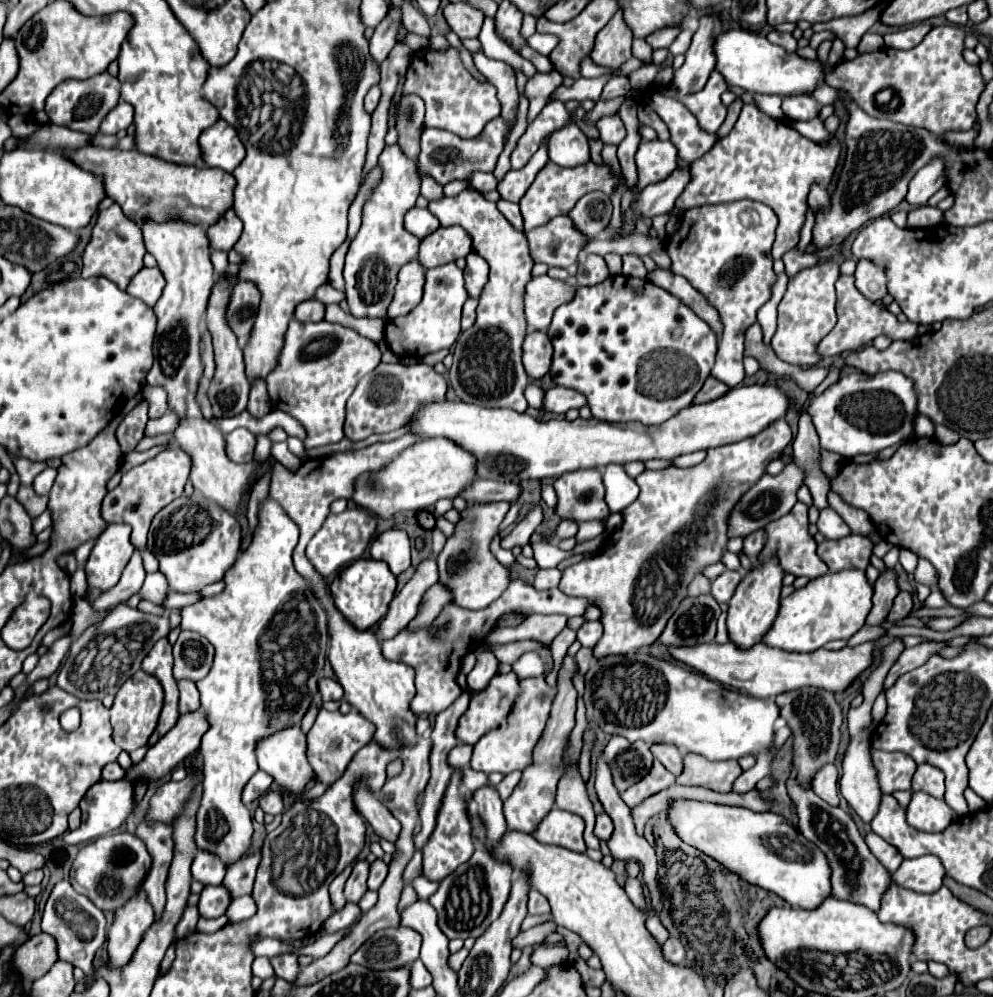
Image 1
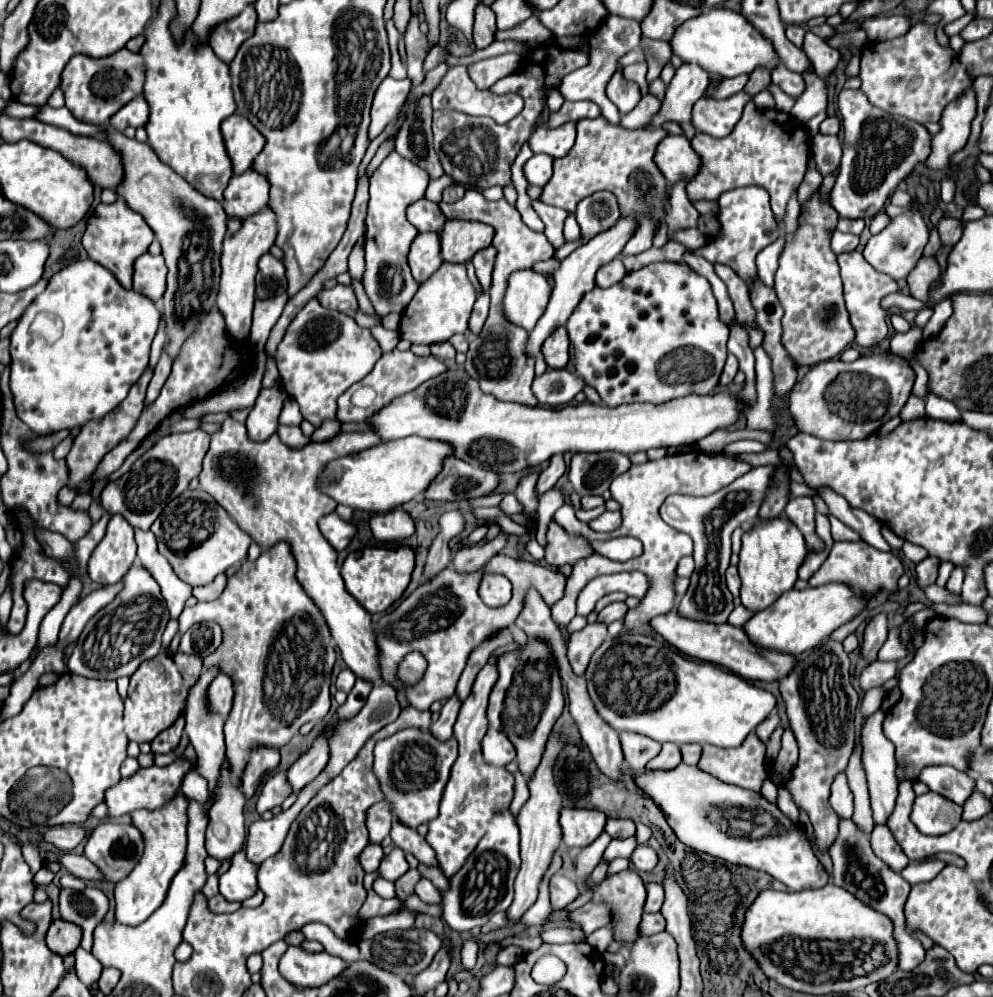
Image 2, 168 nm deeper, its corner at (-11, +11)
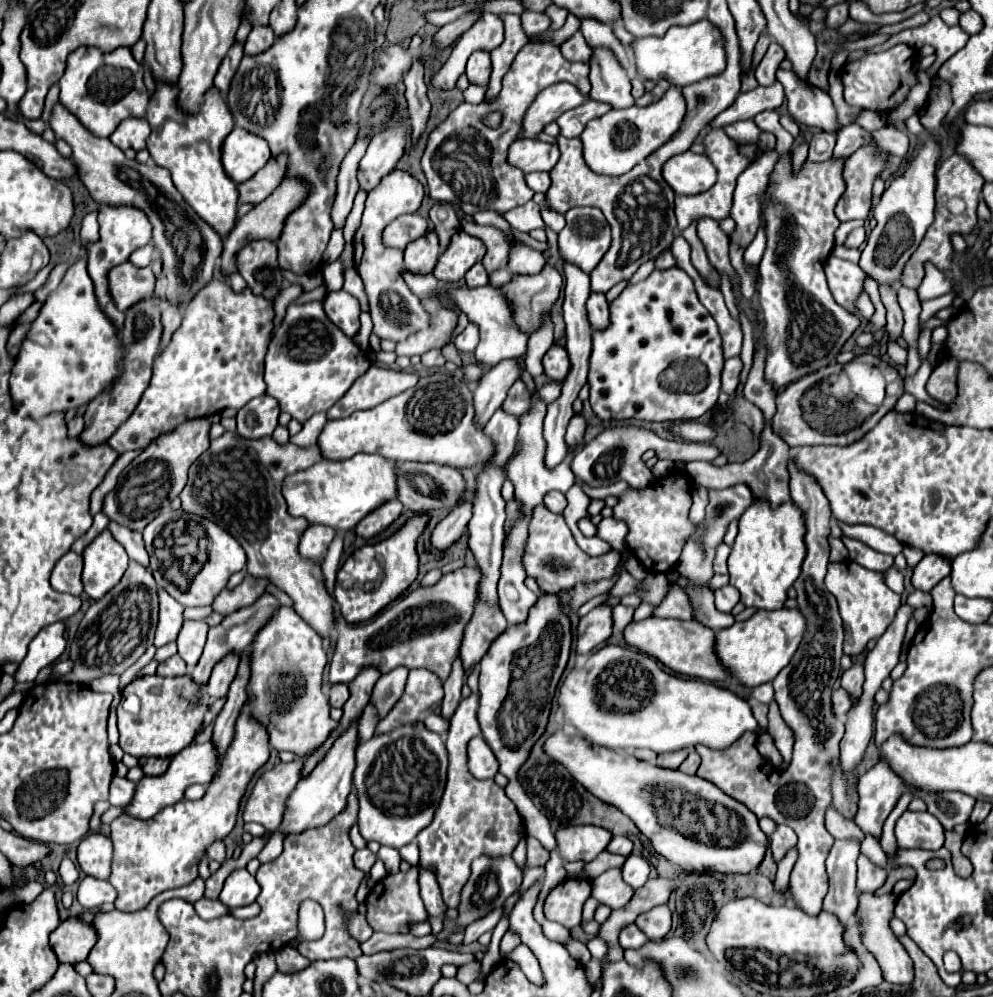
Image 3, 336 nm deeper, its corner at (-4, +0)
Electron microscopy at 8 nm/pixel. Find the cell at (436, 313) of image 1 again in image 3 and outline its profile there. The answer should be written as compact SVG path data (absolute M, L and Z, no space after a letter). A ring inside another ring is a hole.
M430 296L428 300L422 300L424 310L430 316L430 326L414 332L408 336L408 340L402 340L396 344L396 354L398 356L414 356L414 354L424 354L428 350L442 350L446 344L452 342L454 330L458 326L458 314L454 308L444 306L438 296Z

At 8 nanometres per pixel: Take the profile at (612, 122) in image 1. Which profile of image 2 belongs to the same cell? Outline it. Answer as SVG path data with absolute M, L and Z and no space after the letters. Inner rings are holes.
M619 67L607 83L607 97L617 105L619 113L625 115L631 109L635 109L635 105L639 103L641 91L639 91L639 85L635 81L627 81L623 77L623 69Z

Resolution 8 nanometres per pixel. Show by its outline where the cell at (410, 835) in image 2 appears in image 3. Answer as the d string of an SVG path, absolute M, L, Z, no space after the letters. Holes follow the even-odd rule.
M418 868L418 872L420 872L418 884L420 884L422 900L424 900L424 906L426 906L428 914L430 916L442 916L446 912L446 904L442 902L440 886L436 882L436 876L432 872L426 872L426 868Z

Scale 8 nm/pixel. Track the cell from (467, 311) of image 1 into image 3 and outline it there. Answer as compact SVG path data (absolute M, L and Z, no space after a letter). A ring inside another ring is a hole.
M468 324L456 338L454 338L454 344L458 350L462 352L474 352L476 350L476 344L478 344L478 328L476 324Z

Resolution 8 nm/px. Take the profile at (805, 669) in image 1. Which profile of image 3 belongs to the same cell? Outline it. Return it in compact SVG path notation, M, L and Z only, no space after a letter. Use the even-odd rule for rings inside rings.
M646 618L640 622L630 622L624 628L624 638L626 642L640 650L646 652L654 658L658 658L664 666L668 666L672 672L690 676L690 678L700 678L706 682L720 682L732 678L730 672L720 664L716 652L714 652L714 630L692 622L692 620L664 620L664 618Z

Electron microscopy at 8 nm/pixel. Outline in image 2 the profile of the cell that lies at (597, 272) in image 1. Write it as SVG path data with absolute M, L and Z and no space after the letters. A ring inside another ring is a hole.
M613 259L611 263L603 265L603 269L599 269L595 281L601 289L607 289L607 287L619 283L623 277L625 277L625 267L623 267L621 259Z

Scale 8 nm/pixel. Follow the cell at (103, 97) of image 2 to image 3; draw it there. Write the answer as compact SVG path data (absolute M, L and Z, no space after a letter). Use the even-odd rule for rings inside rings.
M78 48L68 56L68 66L60 78L60 104L74 114L94 136L110 136L126 118L142 118L150 100L144 86L144 68L132 58L130 48L100 52L98 48Z

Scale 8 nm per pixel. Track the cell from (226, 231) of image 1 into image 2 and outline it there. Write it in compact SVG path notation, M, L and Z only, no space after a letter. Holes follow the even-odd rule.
M253 169L241 175L233 175L229 187L225 189L223 209L229 217L237 215L241 219L259 213L269 203L269 179Z

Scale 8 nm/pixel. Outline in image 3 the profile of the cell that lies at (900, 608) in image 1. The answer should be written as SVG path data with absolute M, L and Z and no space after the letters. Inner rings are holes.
M928 554L916 566L912 574L912 586L922 592L930 592L944 576L950 574L950 562L942 556Z

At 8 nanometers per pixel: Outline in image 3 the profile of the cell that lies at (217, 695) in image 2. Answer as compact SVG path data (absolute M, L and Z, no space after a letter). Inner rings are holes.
M230 654L214 666L210 682L208 682L208 690L212 692L212 698L226 698L228 696L228 688L230 688L232 680L236 678L238 662L240 662L240 656Z

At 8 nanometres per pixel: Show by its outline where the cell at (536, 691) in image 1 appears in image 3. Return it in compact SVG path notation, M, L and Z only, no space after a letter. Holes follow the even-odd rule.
M482 736L468 744L468 768L474 778L494 778L498 772L498 760Z

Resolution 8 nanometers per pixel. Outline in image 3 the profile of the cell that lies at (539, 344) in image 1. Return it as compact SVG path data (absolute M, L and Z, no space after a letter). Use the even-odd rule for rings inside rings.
M552 344L552 348L544 354L542 364L544 364L544 374L550 380L562 382L566 378L566 374L568 374L568 368L570 368L566 348L560 346L560 344Z

